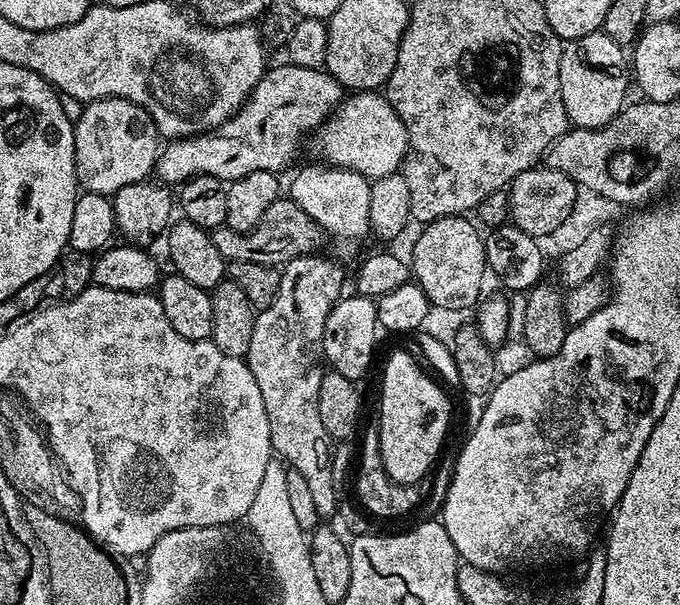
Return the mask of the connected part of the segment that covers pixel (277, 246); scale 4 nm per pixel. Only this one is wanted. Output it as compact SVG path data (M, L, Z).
M290 198L275 200L262 214L258 226L254 226L249 232L235 232L227 226L215 229L212 232L214 246L218 246L218 254L224 256L225 261L249 260L250 262L262 262L273 266L283 266L288 261L299 256L310 256L321 251L320 248L326 241L324 229L302 210Z

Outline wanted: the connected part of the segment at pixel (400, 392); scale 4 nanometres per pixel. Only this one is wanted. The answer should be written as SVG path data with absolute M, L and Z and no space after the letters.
M396 352L384 364L384 377L380 380L378 427L382 466L386 474L399 484L419 485L420 479L440 456L440 447L448 436L448 423L452 420L452 404L443 392L445 389L413 356L408 352Z

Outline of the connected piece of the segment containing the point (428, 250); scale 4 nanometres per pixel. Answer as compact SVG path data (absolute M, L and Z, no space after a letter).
M467 215L438 218L423 225L419 229L420 237L412 244L410 272L433 309L464 312L467 308L475 309L482 299L480 291L486 275L485 237L480 236L481 229L468 219Z

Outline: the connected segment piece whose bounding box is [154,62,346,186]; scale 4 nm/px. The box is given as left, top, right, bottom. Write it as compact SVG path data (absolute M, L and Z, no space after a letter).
M283 63L265 71L248 101L222 126L165 143L155 157L155 179L165 186L179 186L202 174L231 182L255 172L283 173L300 143L328 121L346 96L346 89L324 68Z

